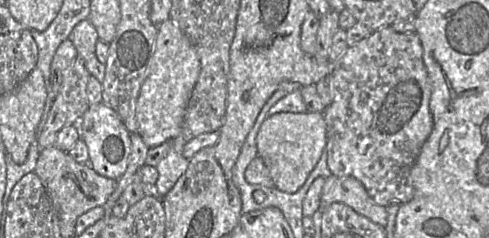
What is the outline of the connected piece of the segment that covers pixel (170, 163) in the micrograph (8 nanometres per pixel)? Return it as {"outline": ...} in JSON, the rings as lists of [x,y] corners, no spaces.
{"outline":[[[181,135],[170,140],[167,155],[156,166],[159,176],[154,187],[159,197],[166,195],[188,168],[189,160],[182,153],[185,143]]]}

